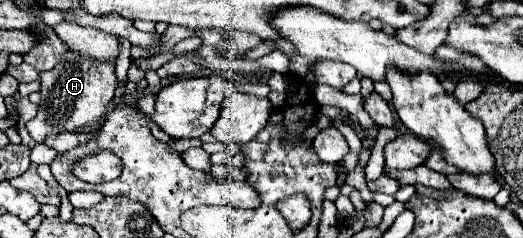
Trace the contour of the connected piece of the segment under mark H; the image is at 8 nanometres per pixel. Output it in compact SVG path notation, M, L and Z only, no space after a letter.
M67 50L63 60L49 72L41 72L41 104L39 112L33 120L27 122L27 130L31 138L41 144L47 136L59 132L77 132L81 126L99 122L101 116L107 114L109 102L113 100L115 88L119 86L115 76L115 64L107 64L105 60L91 60L91 56L79 56L77 52Z

